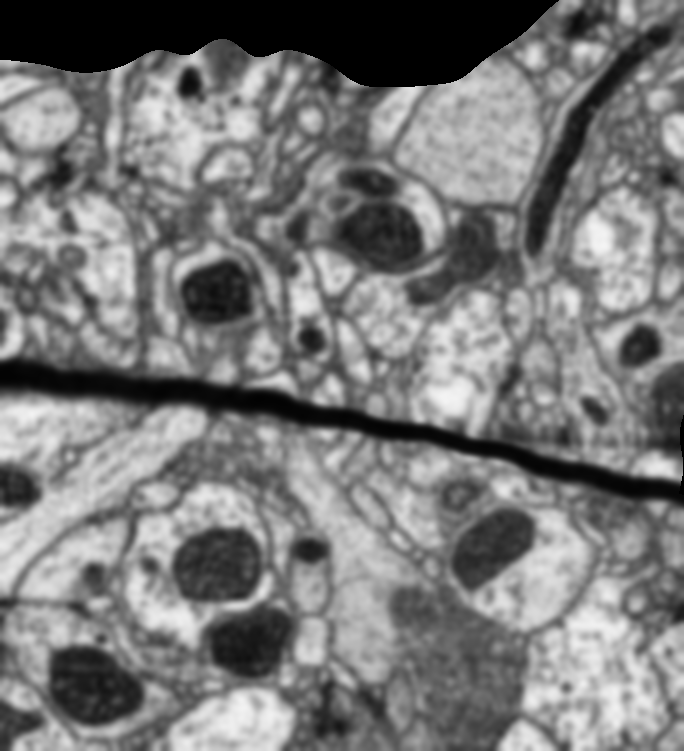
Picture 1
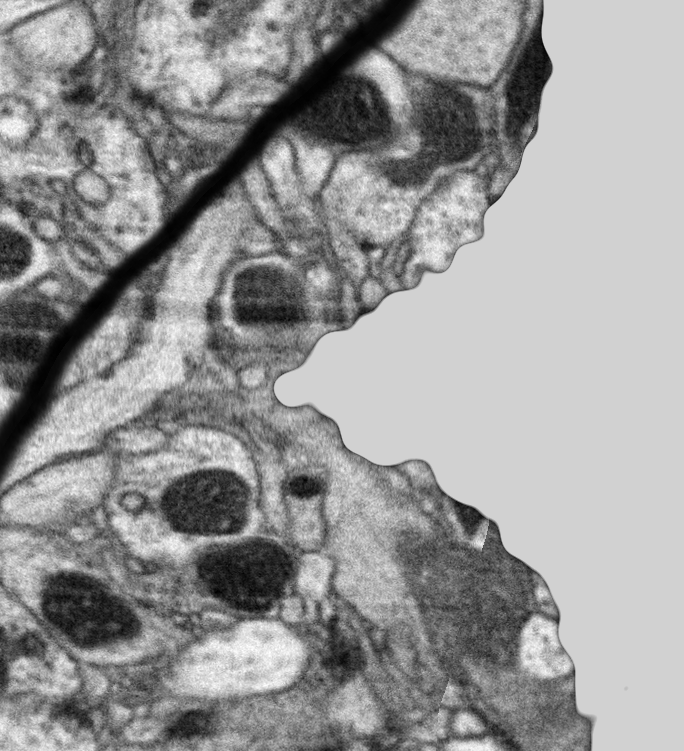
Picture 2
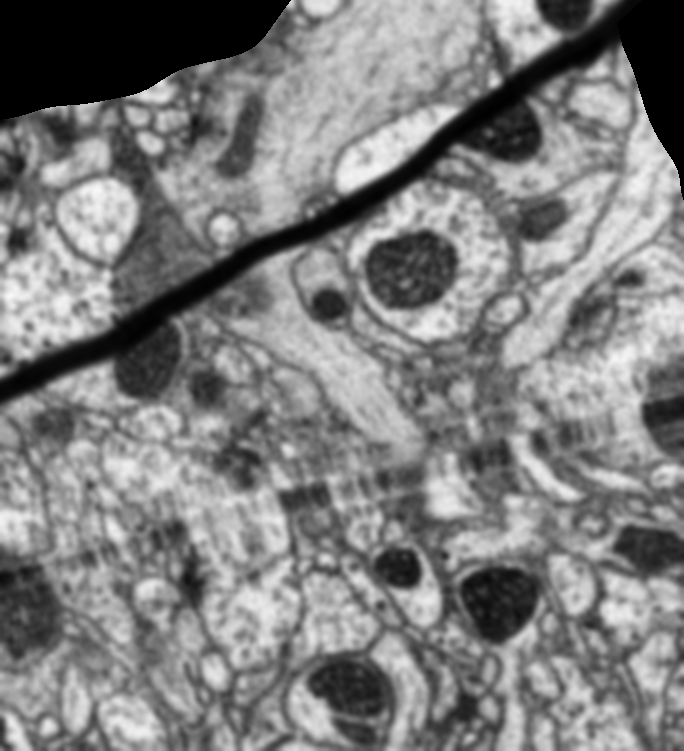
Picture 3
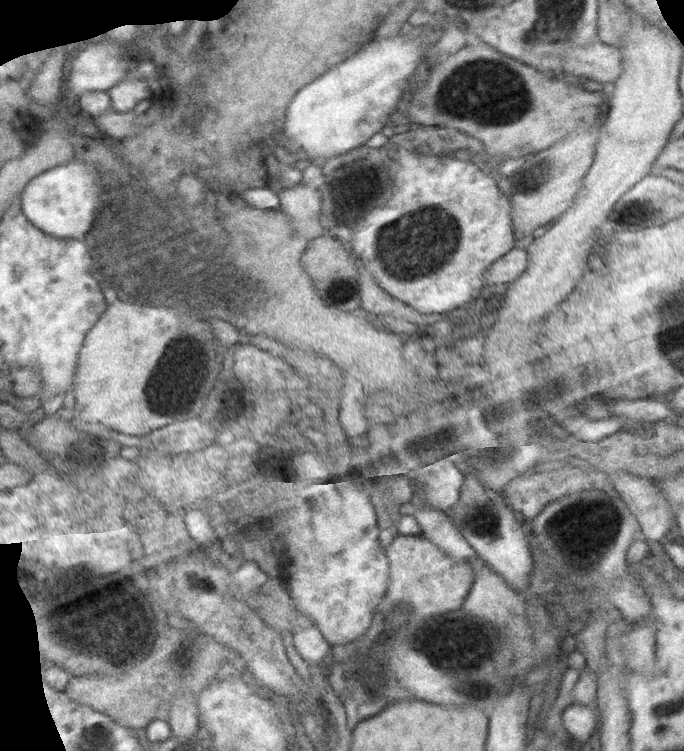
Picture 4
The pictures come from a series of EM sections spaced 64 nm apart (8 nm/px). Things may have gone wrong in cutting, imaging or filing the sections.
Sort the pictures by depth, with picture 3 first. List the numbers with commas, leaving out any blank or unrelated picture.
3, 4, 1, 2

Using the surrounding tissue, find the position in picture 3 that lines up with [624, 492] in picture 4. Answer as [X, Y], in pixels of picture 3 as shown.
[547, 564]

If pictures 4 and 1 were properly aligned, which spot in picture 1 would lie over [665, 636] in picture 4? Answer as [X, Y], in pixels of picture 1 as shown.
[195, 159]

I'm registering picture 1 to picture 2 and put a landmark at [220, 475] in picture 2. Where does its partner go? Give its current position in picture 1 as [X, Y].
[233, 536]

